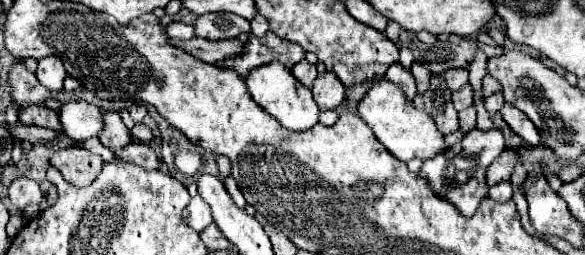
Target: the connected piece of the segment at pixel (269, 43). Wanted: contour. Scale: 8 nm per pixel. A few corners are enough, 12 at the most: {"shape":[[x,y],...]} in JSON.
{"shape":[[274,33],[248,35],[244,53],[216,63],[242,79],[256,67],[280,61],[294,67],[306,51]]}

